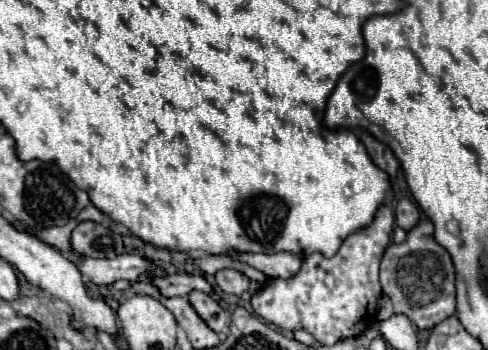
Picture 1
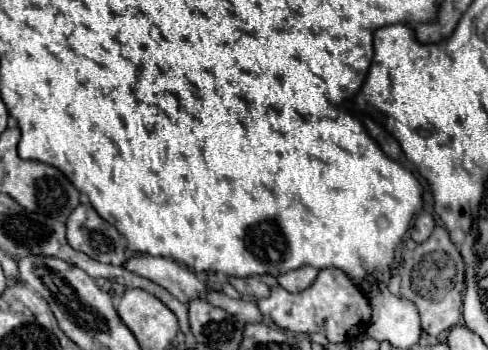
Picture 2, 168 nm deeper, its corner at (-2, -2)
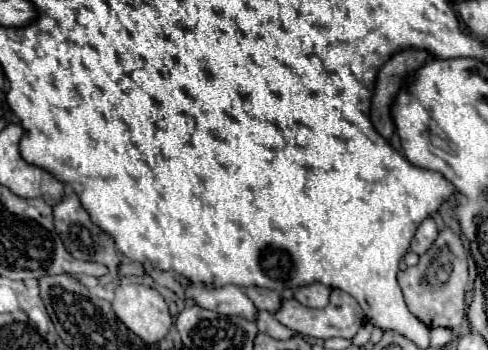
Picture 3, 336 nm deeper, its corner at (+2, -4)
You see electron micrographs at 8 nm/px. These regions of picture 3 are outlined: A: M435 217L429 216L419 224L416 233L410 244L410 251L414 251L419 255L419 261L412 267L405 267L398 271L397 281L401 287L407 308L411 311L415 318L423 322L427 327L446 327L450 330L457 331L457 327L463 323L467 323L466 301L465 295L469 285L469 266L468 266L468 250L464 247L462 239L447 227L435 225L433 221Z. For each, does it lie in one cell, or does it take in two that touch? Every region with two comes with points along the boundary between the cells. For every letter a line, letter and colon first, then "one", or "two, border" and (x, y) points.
A: two, border (439, 227), (434, 240), (419, 256)

